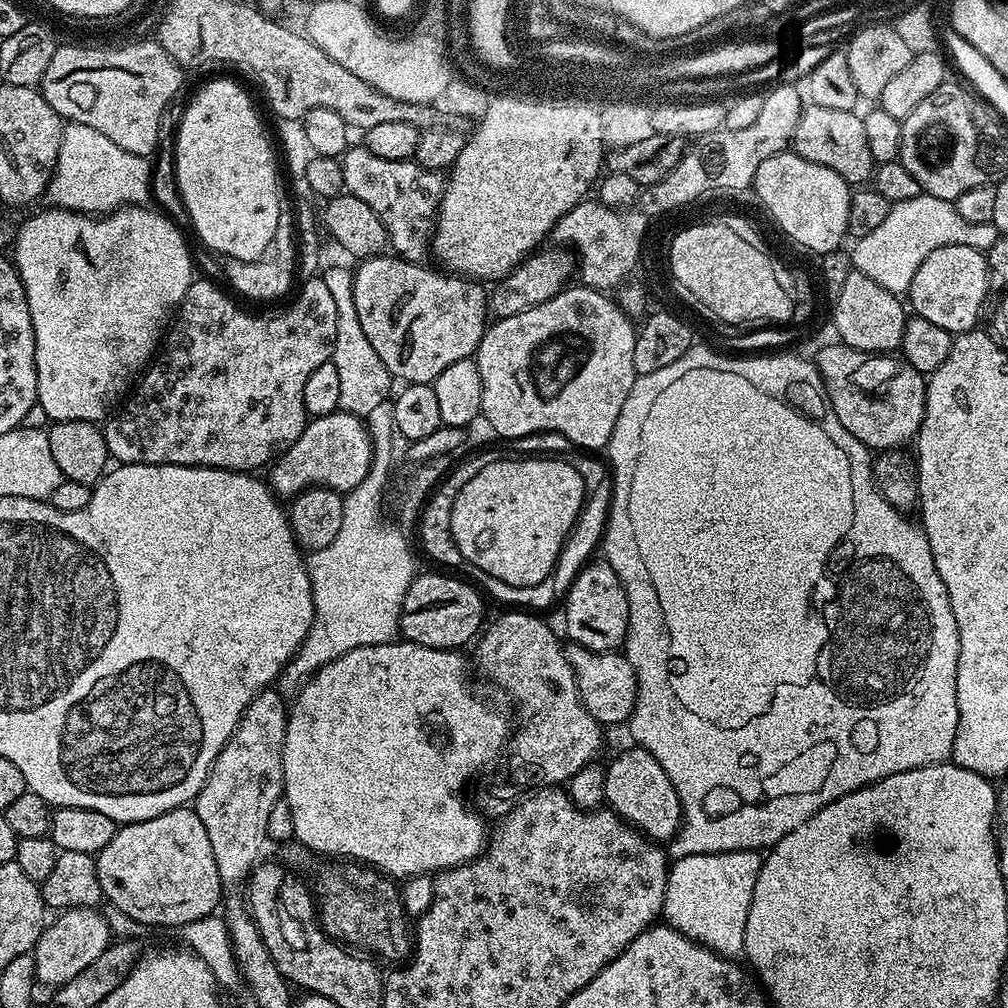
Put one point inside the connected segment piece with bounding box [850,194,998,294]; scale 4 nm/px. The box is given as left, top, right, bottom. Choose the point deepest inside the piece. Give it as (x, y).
(891, 254)

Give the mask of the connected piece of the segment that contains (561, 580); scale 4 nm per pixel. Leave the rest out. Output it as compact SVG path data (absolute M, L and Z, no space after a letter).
M607 467L600 468L596 472L596 477L585 479L584 491L584 507L580 510L580 516L576 519L576 524L572 528L572 533L568 535L564 542L564 549L560 552L560 559L556 561L556 568L552 575L544 579L544 583L538 588L512 588L506 582L502 582L498 578L494 578L490 574L486 574L486 570L475 570L474 578L477 585L485 584L488 587L487 595L489 597L497 596L500 600L521 600L523 607L528 610L540 610L536 608L544 608L551 602L555 596L563 597L567 593L568 587L572 585L572 580L580 572L585 564L589 563L592 551L597 551L598 545L601 543L604 529L608 523L608 510L612 503L612 481L610 472Z

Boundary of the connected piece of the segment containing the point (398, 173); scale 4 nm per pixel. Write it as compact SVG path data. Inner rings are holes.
M363 146L349 147L340 160L342 166L342 178L344 179L344 192L354 198L362 198L378 218L382 218L382 226L386 226L386 234L391 251L402 260L413 262L423 261L424 255L429 255L430 241L434 236L436 226L436 213L440 210L442 194L446 183L444 172L435 172L424 168L411 160L391 160L390 158L378 158L370 149Z

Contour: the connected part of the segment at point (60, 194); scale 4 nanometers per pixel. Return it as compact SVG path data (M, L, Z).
M71 122L64 124L64 133L58 146L58 158L48 183L46 200L51 207L64 208L68 212L85 214L107 214L125 206L144 206L149 203L152 187L152 164L149 157L130 154L115 142L110 142L106 134L98 134L91 126Z

